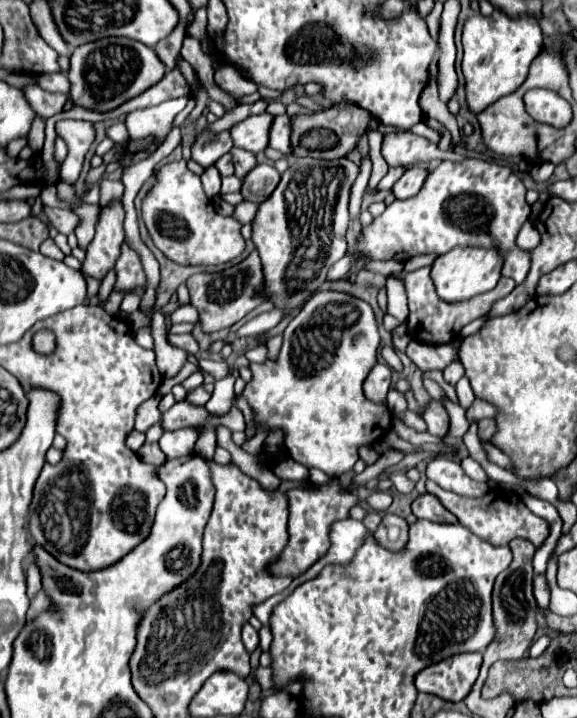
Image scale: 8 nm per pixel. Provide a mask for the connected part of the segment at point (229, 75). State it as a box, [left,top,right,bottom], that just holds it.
[214,67,256,99]

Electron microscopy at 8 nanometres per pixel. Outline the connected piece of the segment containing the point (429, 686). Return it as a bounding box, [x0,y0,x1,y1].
[416,653,482,701]

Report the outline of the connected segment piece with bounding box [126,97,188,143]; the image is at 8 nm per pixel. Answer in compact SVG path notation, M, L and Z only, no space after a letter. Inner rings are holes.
M176 97L156 107L132 111L126 117L126 129L128 129L130 139L140 141L146 137L154 137L158 143L162 143L166 135L172 131L174 117L186 107L186 101L188 97Z

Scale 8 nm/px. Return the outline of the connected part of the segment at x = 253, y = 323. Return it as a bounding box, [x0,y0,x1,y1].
[238,311,282,337]

